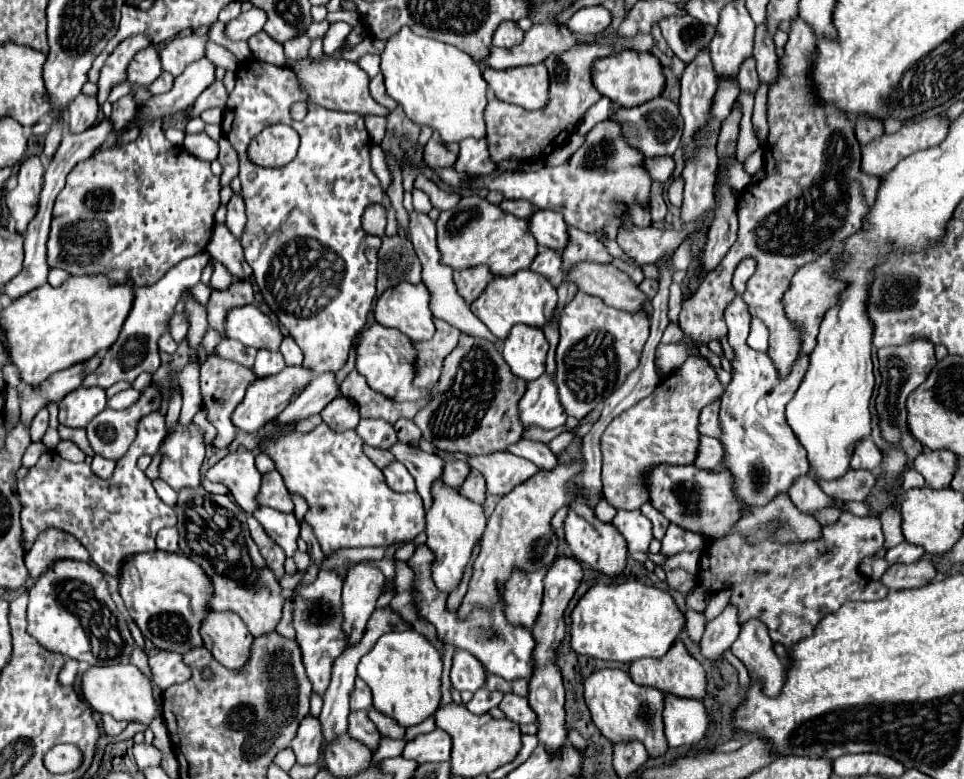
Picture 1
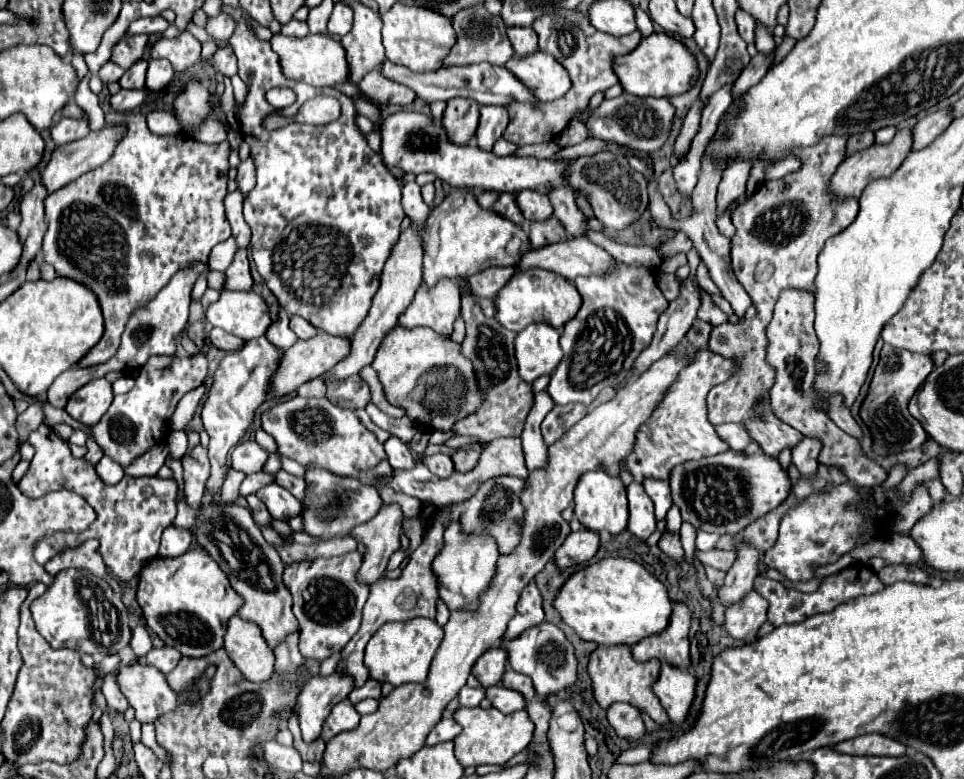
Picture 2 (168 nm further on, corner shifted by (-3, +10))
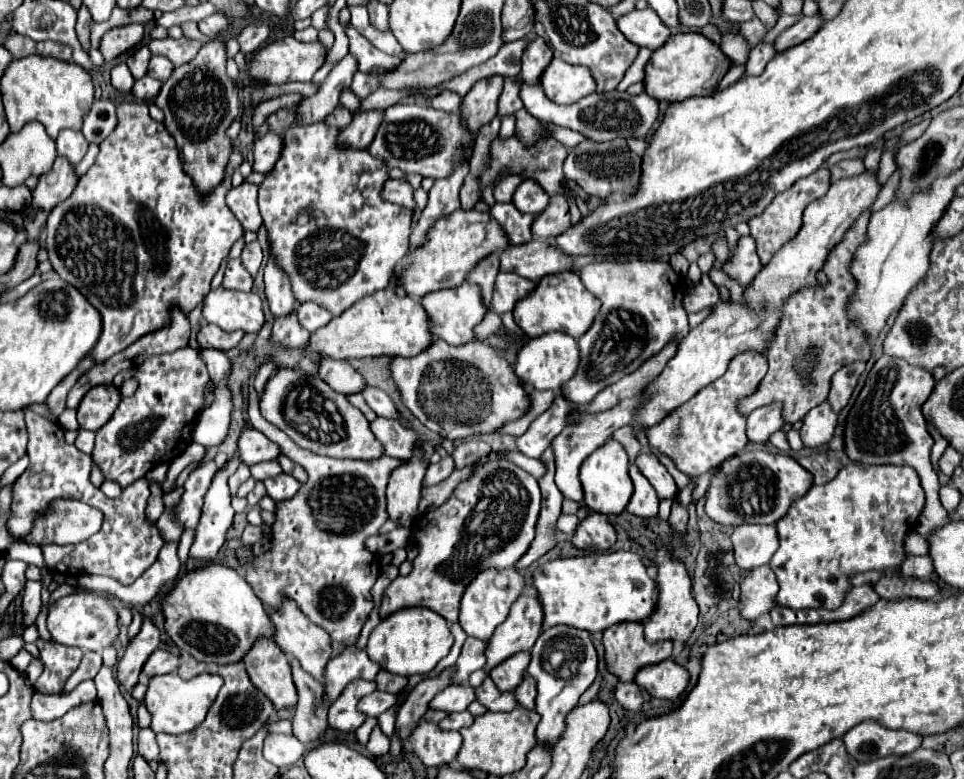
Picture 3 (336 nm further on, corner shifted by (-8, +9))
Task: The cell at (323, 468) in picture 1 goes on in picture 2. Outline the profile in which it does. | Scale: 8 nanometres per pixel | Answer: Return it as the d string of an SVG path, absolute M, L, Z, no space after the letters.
M292 398L288 402L280 402L268 412L262 414L262 430L276 440L278 454L296 460L304 468L324 468L336 476L356 478L366 486L374 486L382 498L382 504L398 504L402 508L404 518L416 518L420 514L422 502L408 494L392 490L384 480L394 476L392 466L388 466L388 458L384 454L382 444L376 440L372 432L368 432L352 410L338 408L330 404L326 398Z

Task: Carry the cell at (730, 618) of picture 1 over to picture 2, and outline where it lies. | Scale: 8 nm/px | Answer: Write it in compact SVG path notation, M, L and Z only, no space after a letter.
M740 542L738 558L734 566L728 570L722 588L718 590L718 600L724 608L738 604L740 598L744 598L744 594L752 590L752 582L758 576L758 570L756 570L758 558L760 558L758 550L754 550L746 542Z

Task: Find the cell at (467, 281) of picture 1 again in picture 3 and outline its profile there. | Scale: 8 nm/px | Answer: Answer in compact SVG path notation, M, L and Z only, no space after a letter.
M499 273L497 281L495 281L491 311L497 315L503 315L505 311L513 311L517 301L527 297L535 287L537 287L537 283L533 283L529 279L521 279L519 275Z

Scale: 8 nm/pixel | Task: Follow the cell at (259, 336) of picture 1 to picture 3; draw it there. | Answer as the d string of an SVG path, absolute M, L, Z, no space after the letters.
M225 287L211 289L203 299L201 313L209 323L219 325L223 331L241 329L245 333L257 333L265 323L261 299L251 291L243 293Z

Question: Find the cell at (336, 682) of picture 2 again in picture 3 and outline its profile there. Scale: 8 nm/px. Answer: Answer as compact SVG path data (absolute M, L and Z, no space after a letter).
M357 645L345 647L337 657L333 657L325 671L325 699L335 701L337 695L345 689L347 683L353 679L375 679L377 671L381 669L379 663L369 659L365 649Z

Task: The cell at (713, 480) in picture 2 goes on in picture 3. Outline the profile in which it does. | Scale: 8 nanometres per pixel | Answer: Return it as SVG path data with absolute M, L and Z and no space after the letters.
M741 453L721 463L717 477L707 489L705 511L711 519L725 525L741 523L777 523L791 507L793 501L803 497L813 485L813 475L805 471L795 459L781 453Z

